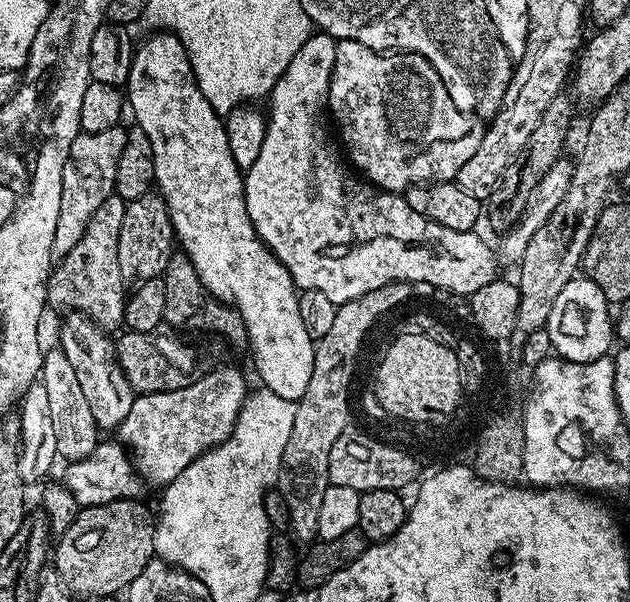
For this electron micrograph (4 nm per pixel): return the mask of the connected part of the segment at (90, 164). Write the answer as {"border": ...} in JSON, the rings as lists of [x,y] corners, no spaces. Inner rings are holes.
{"border":[[[116,125],[107,131],[80,132],[71,143],[71,151],[67,151],[67,163],[63,163],[63,171],[61,172],[59,219],[55,223],[55,239],[51,243],[54,258],[60,259],[67,256],[77,246],[79,239],[83,237],[83,231],[87,231],[87,223],[91,223],[91,215],[95,215],[95,211],[99,211],[99,207],[108,197],[114,196],[115,171],[119,171],[119,155],[123,155],[125,134],[126,130],[121,125]]]}

